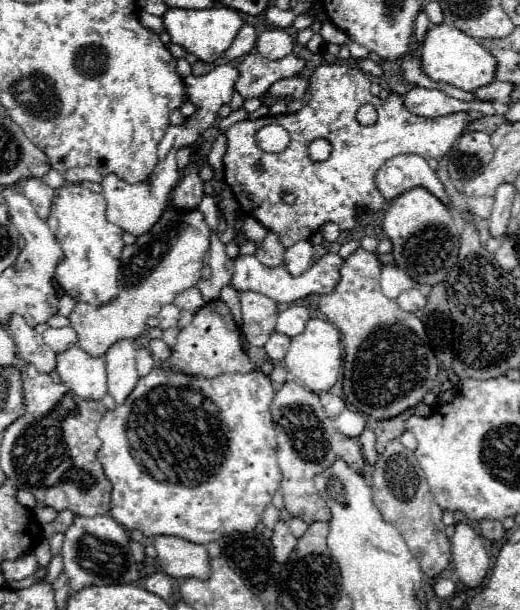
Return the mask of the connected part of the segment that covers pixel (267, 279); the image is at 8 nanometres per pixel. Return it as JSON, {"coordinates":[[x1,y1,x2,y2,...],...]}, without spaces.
{"coordinates":[[327,253,319,261,315,261,303,275,293,277,283,265,281,267,265,267,253,255,243,255,235,259,235,273,231,279,231,287,237,291,257,291,271,297,277,303,293,303,307,295,325,295,333,293,337,283,341,281,341,265,343,259,337,253]]}

